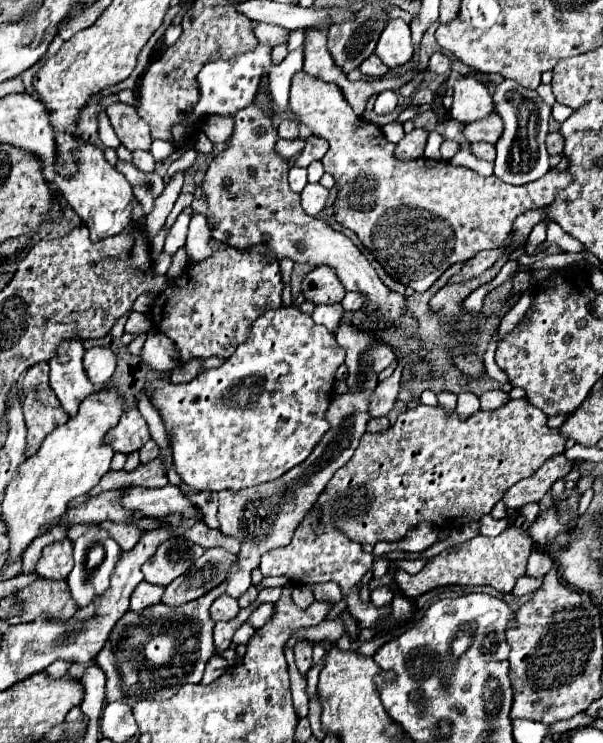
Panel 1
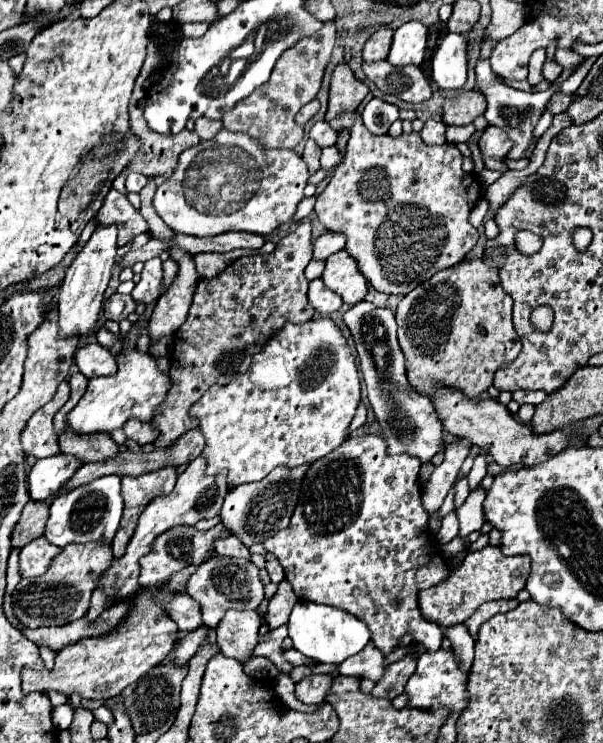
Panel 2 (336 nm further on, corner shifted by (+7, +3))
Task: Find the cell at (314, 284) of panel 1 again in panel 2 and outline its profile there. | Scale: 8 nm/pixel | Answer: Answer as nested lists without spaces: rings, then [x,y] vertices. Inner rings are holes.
[[[345,249],[325,259],[325,271],[321,275],[321,281],[327,289],[335,291],[347,305],[355,305],[367,295],[367,279],[359,273],[355,259],[351,259]]]

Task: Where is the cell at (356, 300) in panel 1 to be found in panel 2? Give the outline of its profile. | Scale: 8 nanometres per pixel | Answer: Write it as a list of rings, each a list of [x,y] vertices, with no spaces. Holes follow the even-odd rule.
[[[369,301],[355,303],[345,315],[359,359],[361,373],[367,385],[369,403],[375,411],[379,425],[383,427],[381,437],[387,441],[389,453],[407,453],[421,461],[429,461],[443,445],[443,425],[433,413],[433,403],[425,395],[415,395],[405,377],[405,357],[397,343],[397,323],[391,309],[379,309]]]

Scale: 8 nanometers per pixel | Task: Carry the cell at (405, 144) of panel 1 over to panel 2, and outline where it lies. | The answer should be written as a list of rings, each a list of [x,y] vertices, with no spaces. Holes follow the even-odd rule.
[[[429,119],[425,121],[423,129],[421,129],[421,139],[429,145],[439,145],[439,143],[445,143],[445,123],[443,121],[435,121],[435,119]]]

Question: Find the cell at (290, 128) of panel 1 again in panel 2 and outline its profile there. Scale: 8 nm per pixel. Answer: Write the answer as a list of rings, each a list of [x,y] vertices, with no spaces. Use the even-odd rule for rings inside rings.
[[[313,99],[313,101],[309,101],[307,105],[303,105],[303,109],[295,115],[295,121],[299,123],[299,125],[305,125],[315,113],[317,113],[317,109],[319,109],[319,101],[317,99]]]

